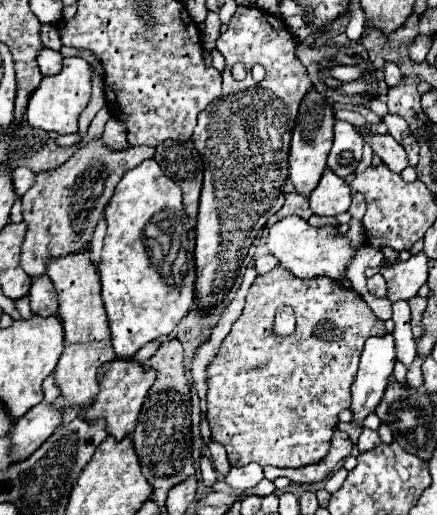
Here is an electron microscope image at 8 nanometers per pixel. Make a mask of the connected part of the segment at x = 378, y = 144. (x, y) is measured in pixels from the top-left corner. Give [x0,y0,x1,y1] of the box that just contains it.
[358,125,408,173]

